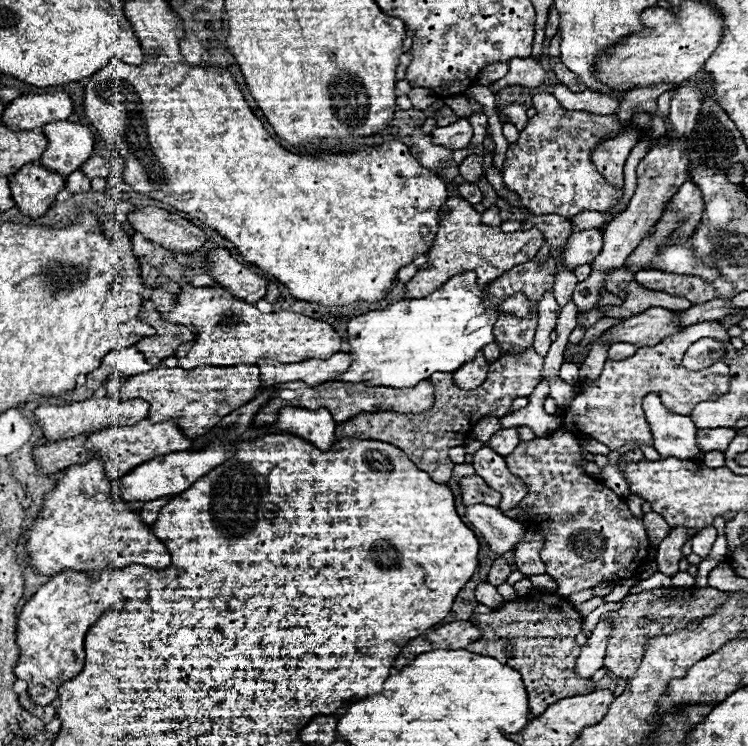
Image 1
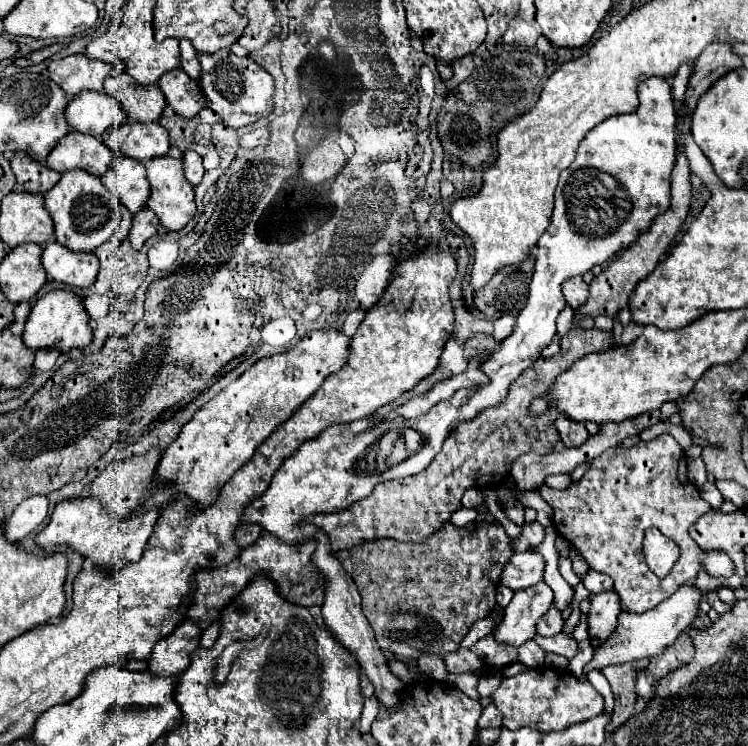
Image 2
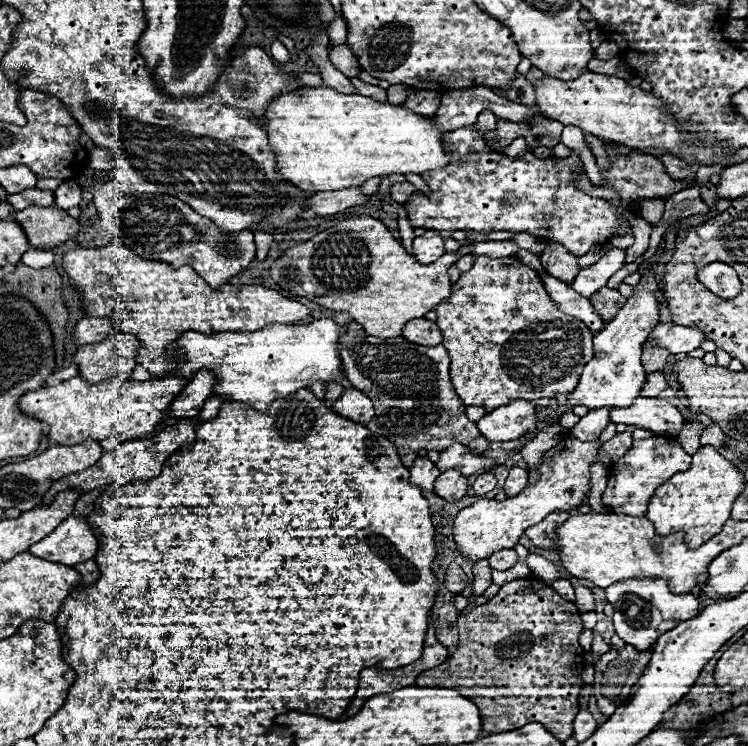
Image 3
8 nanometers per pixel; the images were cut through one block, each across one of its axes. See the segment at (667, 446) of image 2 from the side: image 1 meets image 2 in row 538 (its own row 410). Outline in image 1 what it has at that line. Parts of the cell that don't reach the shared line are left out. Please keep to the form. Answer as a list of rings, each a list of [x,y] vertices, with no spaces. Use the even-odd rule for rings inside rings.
[[[708,320],[694,326],[686,326],[676,336],[668,336],[654,346],[642,346],[630,358],[608,360],[600,378],[586,392],[576,396],[566,408],[562,426],[566,426],[566,432],[576,434],[578,438],[592,436],[598,442],[606,444],[610,450],[618,450],[620,446],[632,440],[640,440],[652,446],[652,432],[642,412],[642,398],[646,394],[656,392],[664,400],[664,406],[668,410],[680,412],[682,416],[690,416],[696,404],[704,400],[716,400],[724,396],[730,388],[730,372],[724,362],[712,364],[702,372],[688,372],[682,368],[680,360],[688,346],[704,336],[730,342],[726,328],[720,326],[716,320]]]

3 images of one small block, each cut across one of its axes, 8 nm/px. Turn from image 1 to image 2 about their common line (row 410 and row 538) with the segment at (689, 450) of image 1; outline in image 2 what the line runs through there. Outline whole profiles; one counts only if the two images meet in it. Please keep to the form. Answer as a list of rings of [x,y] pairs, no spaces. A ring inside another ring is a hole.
[[[648,528],[646,536],[644,536],[644,556],[646,556],[648,568],[658,578],[666,578],[670,574],[672,566],[680,558],[680,548],[670,538],[664,538],[664,534],[660,534],[660,530]]]

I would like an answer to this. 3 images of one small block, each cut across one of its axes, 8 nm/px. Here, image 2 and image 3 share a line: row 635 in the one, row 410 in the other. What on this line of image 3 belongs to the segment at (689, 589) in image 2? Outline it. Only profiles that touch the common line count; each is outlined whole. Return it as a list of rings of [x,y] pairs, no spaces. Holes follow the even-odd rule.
[[[638,396],[628,408],[612,408],[610,418],[614,424],[638,426],[652,430],[658,436],[676,438],[686,424],[684,416],[676,406],[664,398],[644,398]]]

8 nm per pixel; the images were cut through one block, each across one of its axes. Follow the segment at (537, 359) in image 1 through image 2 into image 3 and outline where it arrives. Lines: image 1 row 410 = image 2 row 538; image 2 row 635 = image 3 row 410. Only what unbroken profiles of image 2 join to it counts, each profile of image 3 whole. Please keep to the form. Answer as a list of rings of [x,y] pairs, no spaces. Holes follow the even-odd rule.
[[[362,328],[358,330],[348,330],[346,342],[342,344],[342,360],[344,360],[344,370],[352,382],[354,388],[366,392],[374,400],[374,410],[376,416],[366,424],[370,432],[388,436],[388,440],[394,442],[398,448],[398,454],[402,458],[404,466],[412,466],[412,460],[418,456],[420,450],[436,450],[442,452],[454,442],[460,442],[472,452],[482,454],[488,448],[488,440],[480,434],[474,422],[466,418],[466,408],[456,396],[452,382],[450,382],[450,356],[444,346],[418,346],[418,344],[404,344],[404,338],[388,338],[380,340],[374,336],[368,336]]]

